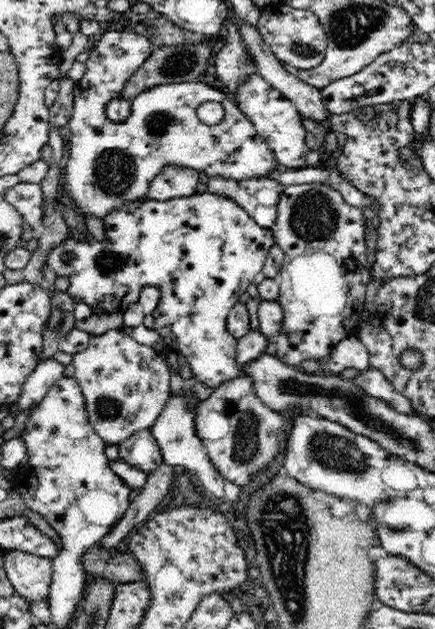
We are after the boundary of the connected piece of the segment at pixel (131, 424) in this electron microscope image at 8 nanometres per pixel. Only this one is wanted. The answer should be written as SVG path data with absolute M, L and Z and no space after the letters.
M123 329L92 335L88 348L73 354L71 364L76 369L73 378L80 384L84 395L88 420L95 428L96 435L104 440L106 446L119 446L140 429L151 428L170 399L172 372L168 362L154 348L138 344Z

